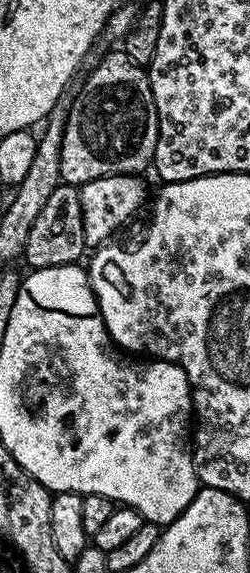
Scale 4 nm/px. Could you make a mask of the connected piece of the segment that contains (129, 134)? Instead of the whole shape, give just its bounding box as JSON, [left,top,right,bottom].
[60,51,158,187]

